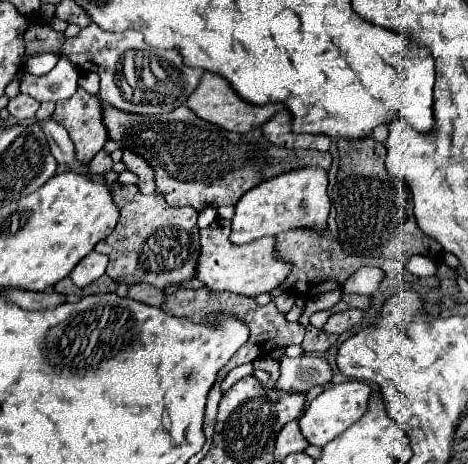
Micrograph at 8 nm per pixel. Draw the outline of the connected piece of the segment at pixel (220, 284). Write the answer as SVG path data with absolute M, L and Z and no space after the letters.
M217 217L209 227L201 229L201 257L197 265L197 279L201 279L209 289L231 291L247 297L259 293L269 293L279 287L291 273L291 263L283 263L275 255L275 237L263 237L251 245L233 245L229 241L231 221Z

